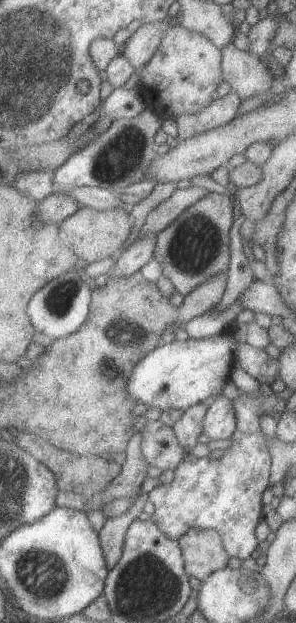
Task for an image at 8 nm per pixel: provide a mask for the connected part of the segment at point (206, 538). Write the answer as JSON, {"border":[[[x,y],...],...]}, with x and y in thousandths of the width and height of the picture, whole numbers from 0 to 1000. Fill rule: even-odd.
{"border":[[[642,849],[608,872],[625,886],[632,917],[676,933],[689,934],[723,918],[770,912],[780,892],[743,851]]]}

